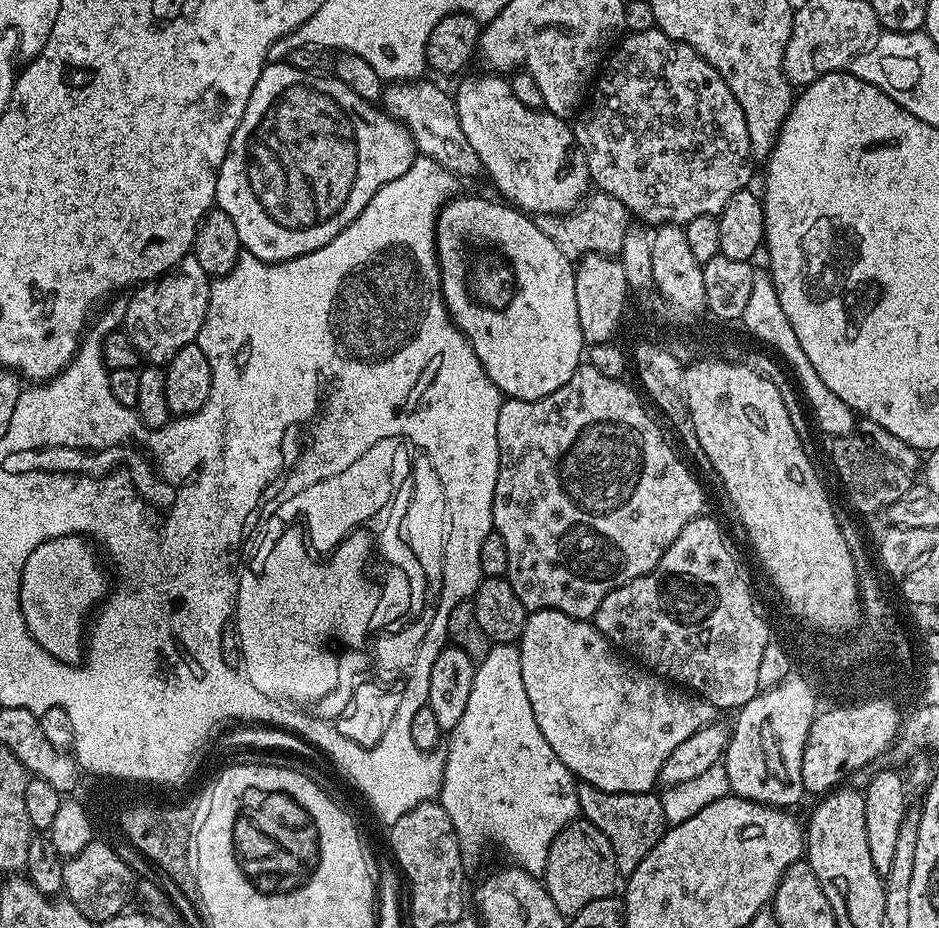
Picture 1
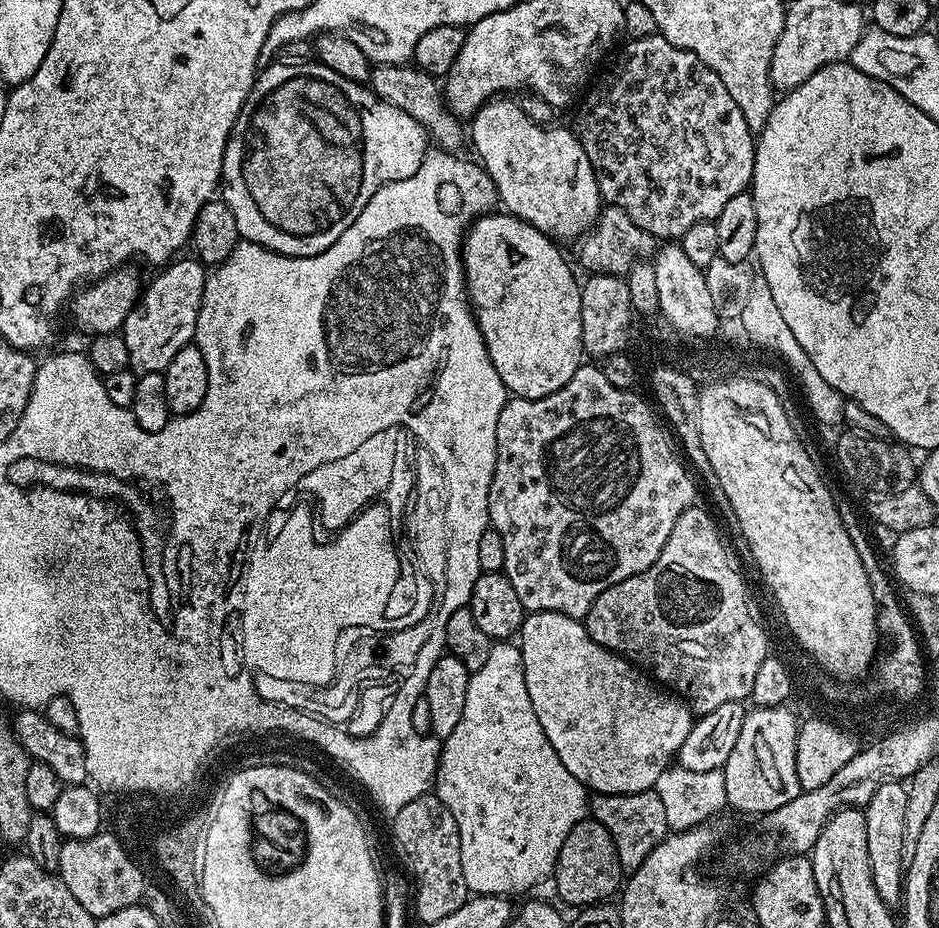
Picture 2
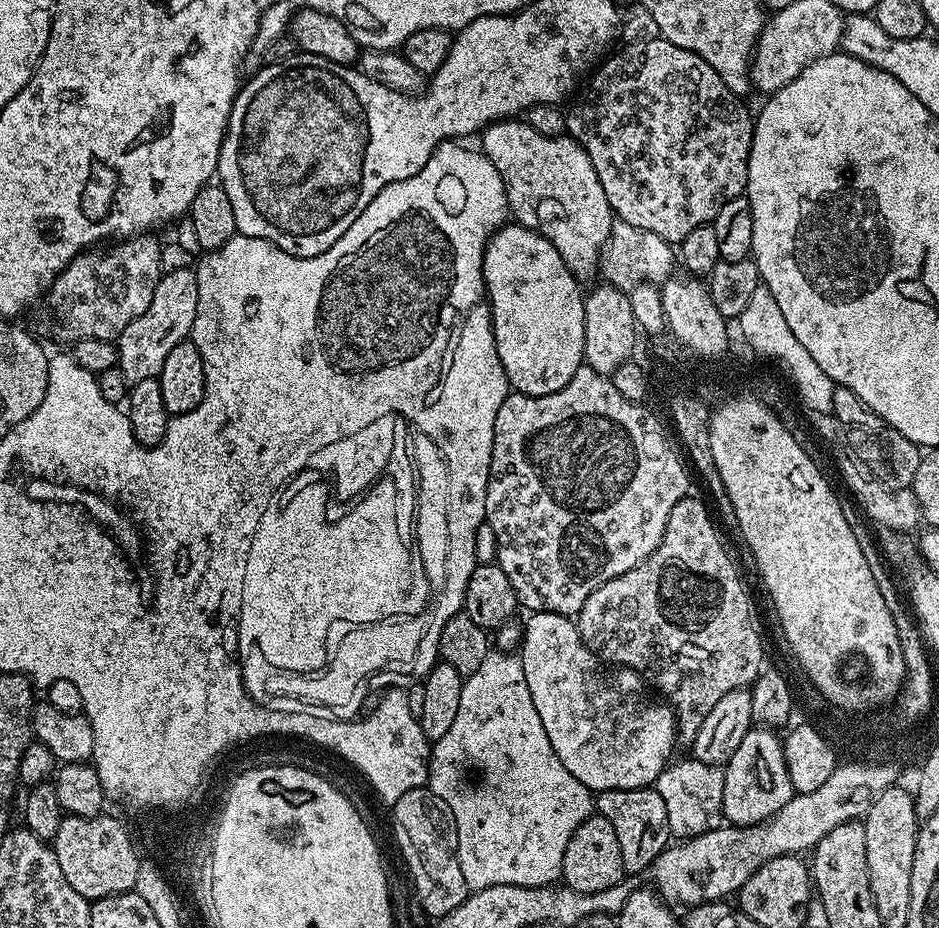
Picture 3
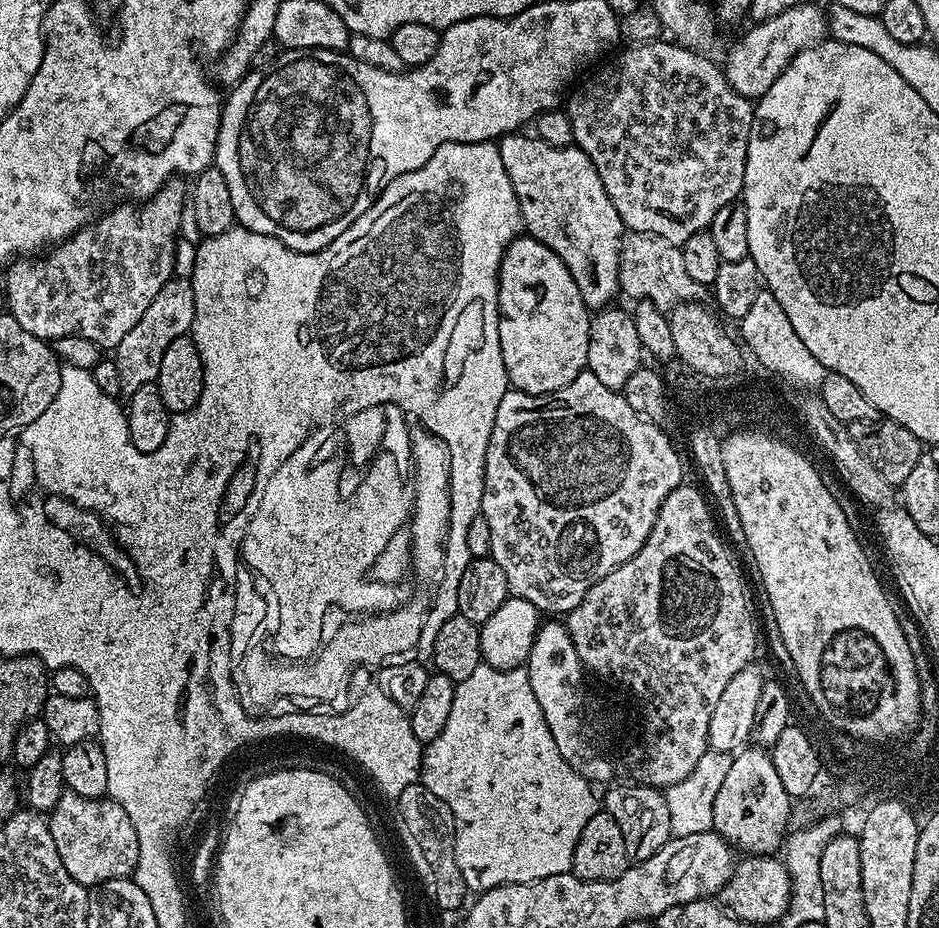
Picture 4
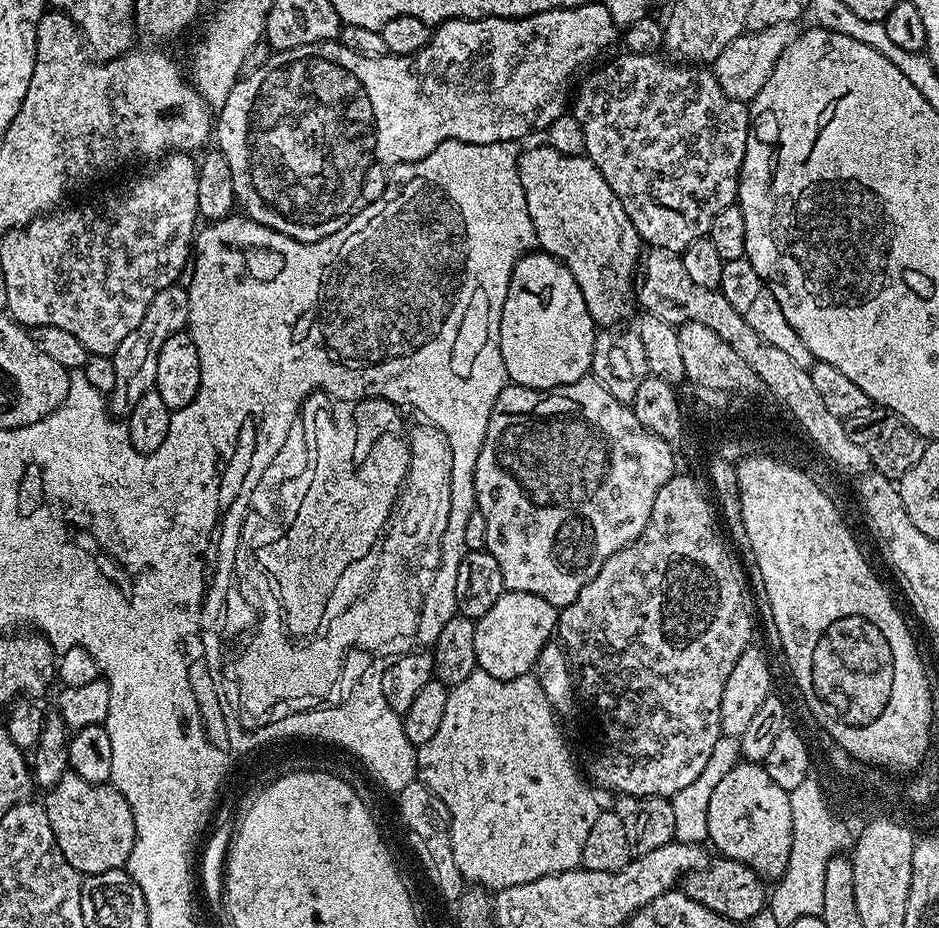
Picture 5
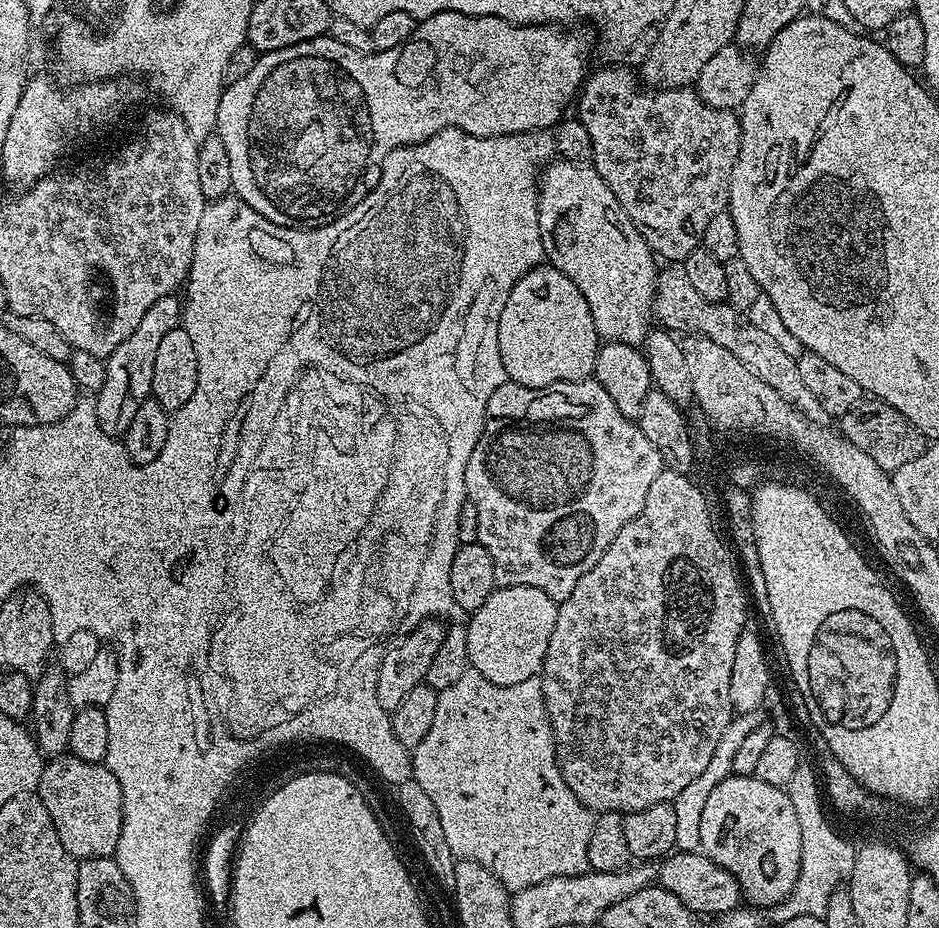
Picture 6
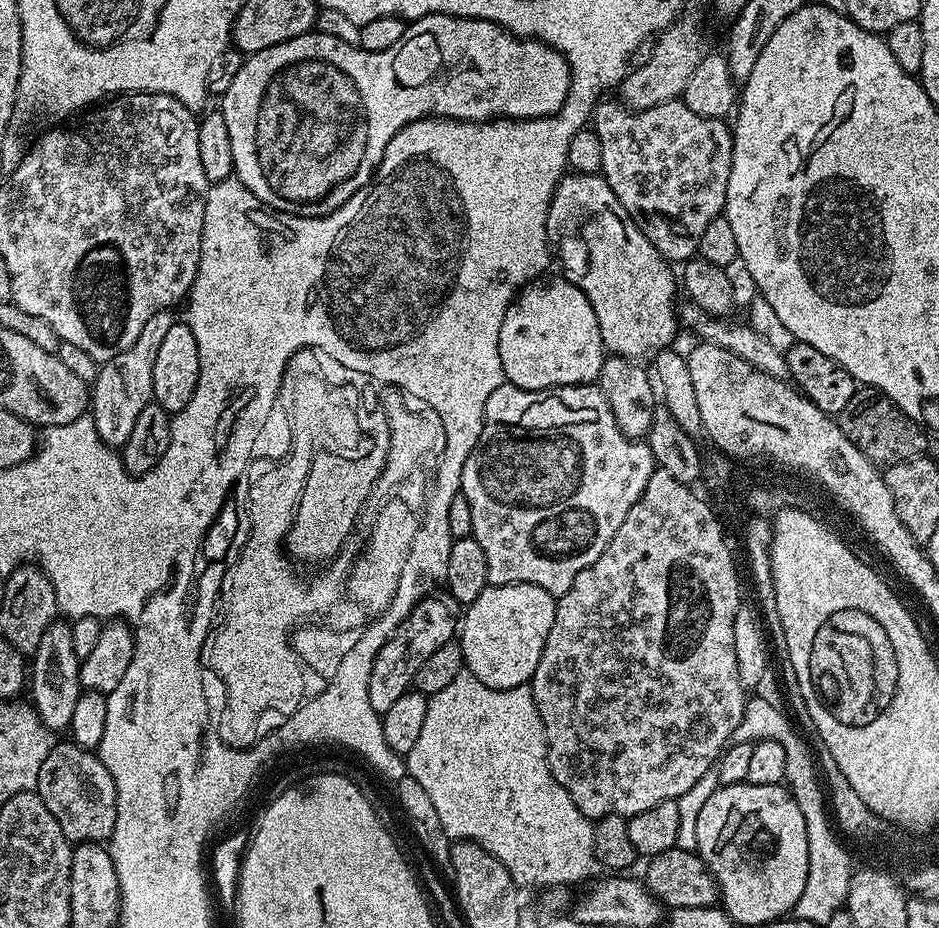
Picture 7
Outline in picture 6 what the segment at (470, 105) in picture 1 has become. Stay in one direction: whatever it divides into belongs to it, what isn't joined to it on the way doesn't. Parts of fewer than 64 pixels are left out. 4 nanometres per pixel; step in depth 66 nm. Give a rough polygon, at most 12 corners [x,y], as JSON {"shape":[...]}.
{"shape":[[591,163],[538,176],[547,263],[643,345],[657,257]]}

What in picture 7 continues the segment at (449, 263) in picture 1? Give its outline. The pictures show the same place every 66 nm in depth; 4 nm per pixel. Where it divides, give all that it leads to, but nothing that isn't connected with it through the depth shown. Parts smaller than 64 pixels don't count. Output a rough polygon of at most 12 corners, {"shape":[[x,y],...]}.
{"shape":[[563,275],[525,284],[502,318],[505,381],[599,381],[590,298]]}

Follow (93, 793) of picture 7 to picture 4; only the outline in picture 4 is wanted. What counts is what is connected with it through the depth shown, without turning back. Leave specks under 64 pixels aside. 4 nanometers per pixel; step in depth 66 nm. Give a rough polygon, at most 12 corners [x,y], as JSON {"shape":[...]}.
{"shape":[[66,790],[47,821],[74,882],[135,873],[138,834],[110,798]]}

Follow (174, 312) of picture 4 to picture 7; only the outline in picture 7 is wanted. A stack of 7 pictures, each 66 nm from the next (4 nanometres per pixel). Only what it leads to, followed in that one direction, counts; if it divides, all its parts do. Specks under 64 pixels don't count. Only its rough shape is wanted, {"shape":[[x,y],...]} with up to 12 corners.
{"shape":[[154,314],[90,388],[98,438],[123,449],[153,403],[154,358],[174,323]]}

